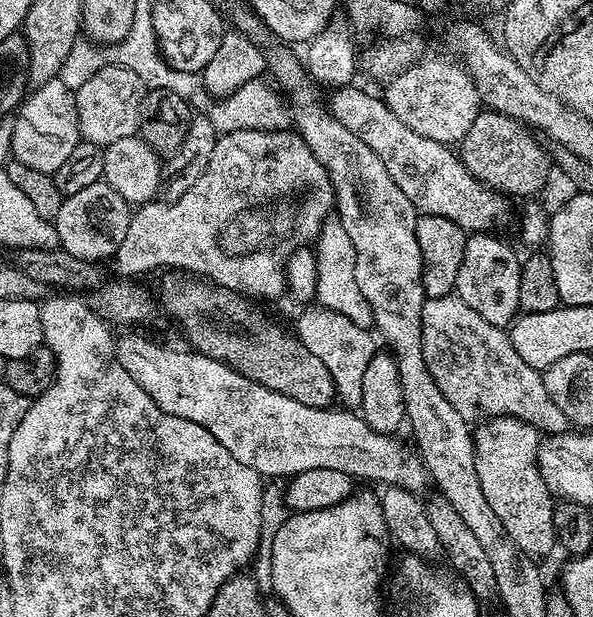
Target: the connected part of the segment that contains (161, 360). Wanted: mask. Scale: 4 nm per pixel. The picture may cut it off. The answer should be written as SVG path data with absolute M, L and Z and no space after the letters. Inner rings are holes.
M124 335L115 340L116 356L118 361L122 361L122 369L126 369L126 373L130 373L130 377L134 377L134 381L138 381L138 385L142 385L142 389L146 389L146 393L150 393L150 397L156 402L162 410L170 413L174 417L182 417L186 421L194 421L194 425L202 425L202 429L206 429L210 433L210 437L214 437L214 441L218 441L218 445L226 445L226 449L230 449L230 453L234 453L234 457L238 457L238 461L242 461L242 465L250 465L250 469L254 469L262 477L291 477L298 473L306 473L306 469L342 469L342 473L351 475L353 480L360 479L377 479L380 485L390 487L401 487L407 491L417 493L423 492L424 486L429 486L430 476L424 467L424 461L416 454L415 450L403 447L399 443L399 438L391 435L383 435L374 429L370 429L370 425L355 410L337 409L332 411L328 407L311 407L310 405L302 405L302 401L298 401L294 397L286 397L282 393L278 393L274 389L270 389L266 384L260 384L258 381L250 380L243 376L242 373L228 367L225 363L211 359L208 356L200 355L193 349L185 349L179 351L176 347L167 347L164 343L155 343L152 339L147 339L144 335Z

